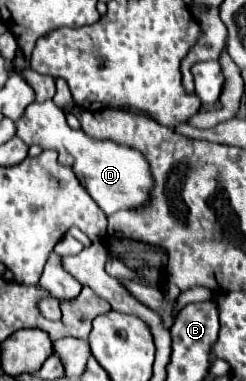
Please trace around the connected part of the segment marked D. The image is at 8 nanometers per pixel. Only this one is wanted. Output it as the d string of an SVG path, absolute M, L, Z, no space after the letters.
M53 101L31 103L25 115L17 121L17 137L27 145L41 145L43 149L57 151L61 163L75 171L105 215L113 215L119 209L139 209L151 201L155 181L143 153L111 139L89 137L83 129L71 129L65 121L65 113Z

